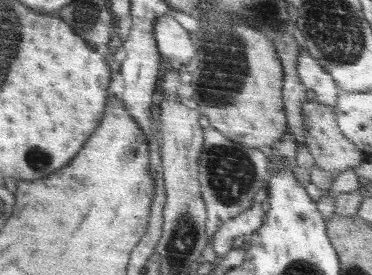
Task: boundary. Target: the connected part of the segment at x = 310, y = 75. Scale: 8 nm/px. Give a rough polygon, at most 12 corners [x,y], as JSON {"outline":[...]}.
{"outline":[[307,48],[297,72],[314,100],[335,110],[340,88]]}

